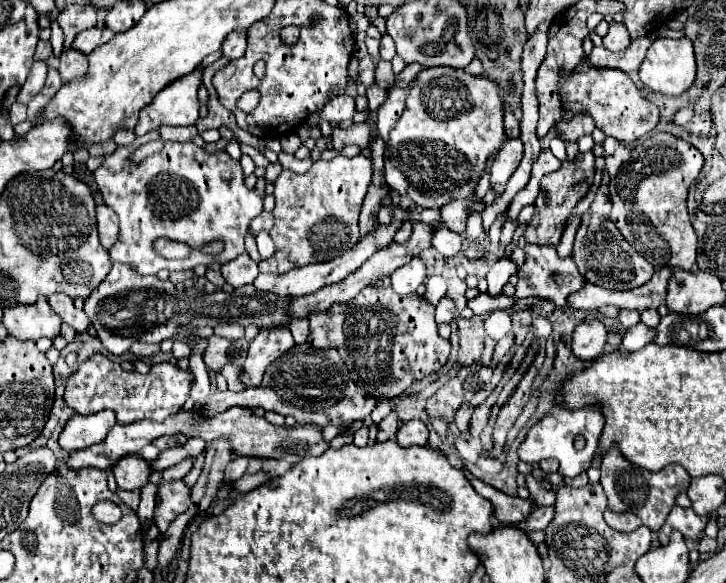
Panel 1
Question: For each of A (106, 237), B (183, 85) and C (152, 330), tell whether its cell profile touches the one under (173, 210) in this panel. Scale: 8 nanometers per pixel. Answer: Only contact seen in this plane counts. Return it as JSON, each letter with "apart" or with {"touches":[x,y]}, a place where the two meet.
{"A":{"touches":[116,219]},"B":{"touches":[147,132]},"C":{"touches":[142,274]}}

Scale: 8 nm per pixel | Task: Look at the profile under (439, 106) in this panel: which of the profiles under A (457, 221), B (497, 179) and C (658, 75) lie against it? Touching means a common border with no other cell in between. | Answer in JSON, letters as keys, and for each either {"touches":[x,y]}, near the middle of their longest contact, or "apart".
{"A":{"touches":[454,200]},"B":{"touches":[500,148]},"C":"apart"}

